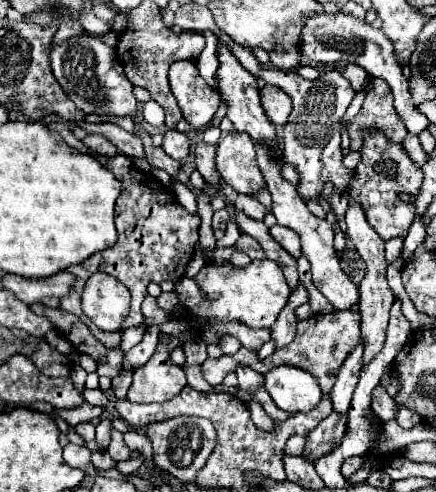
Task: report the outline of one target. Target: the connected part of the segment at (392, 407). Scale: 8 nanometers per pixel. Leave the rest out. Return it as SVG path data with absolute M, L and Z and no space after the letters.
M378 385L374 391L372 391L372 411L376 413L376 417L380 421L390 421L396 417L398 413L398 405L396 401L386 393L386 389L382 385Z

